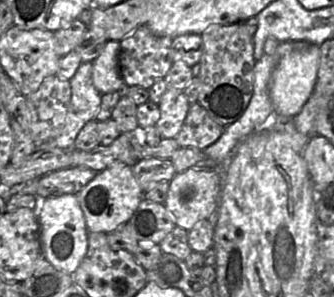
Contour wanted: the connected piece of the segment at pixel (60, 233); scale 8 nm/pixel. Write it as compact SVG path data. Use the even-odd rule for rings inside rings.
M63 194L44 200L39 215L43 257L56 269L73 274L88 250L88 234L84 213L77 195Z

